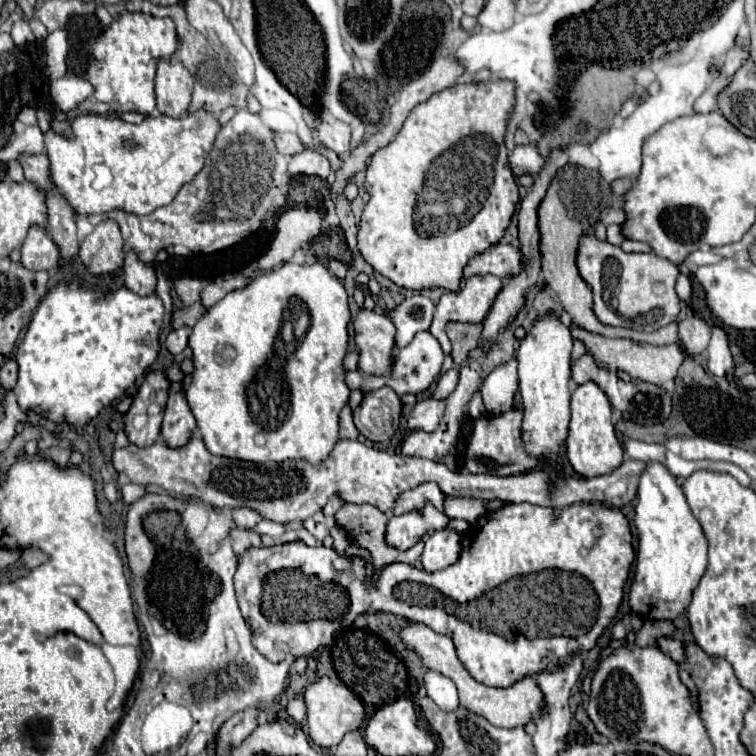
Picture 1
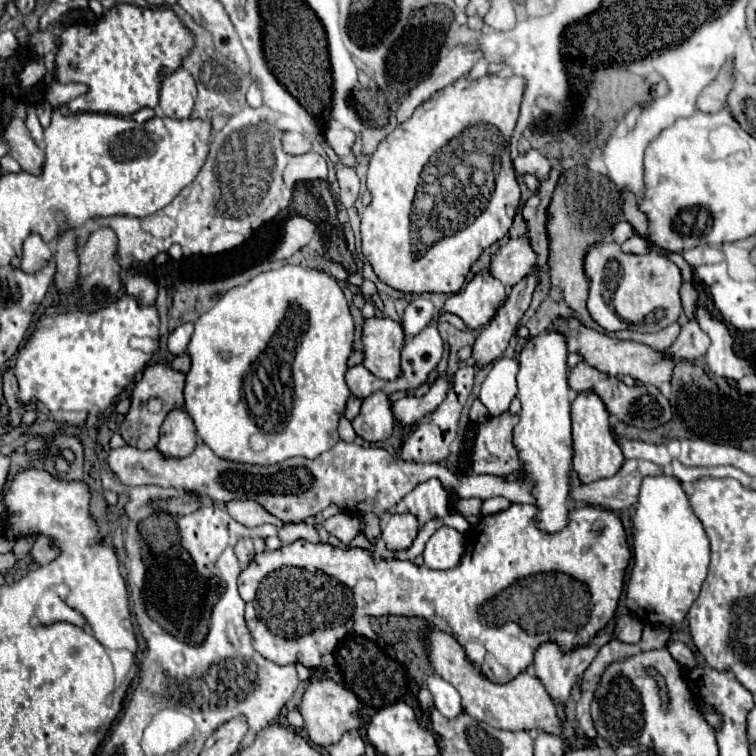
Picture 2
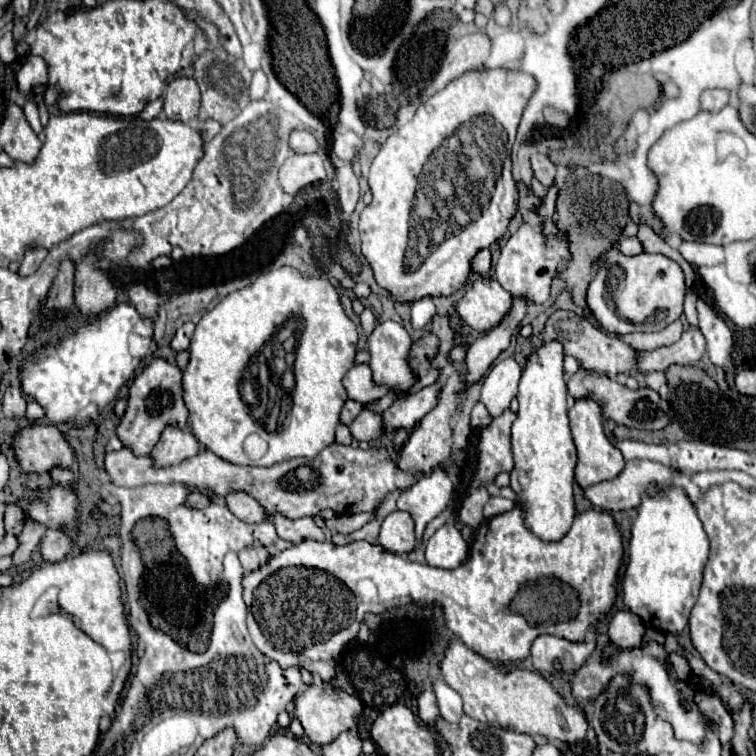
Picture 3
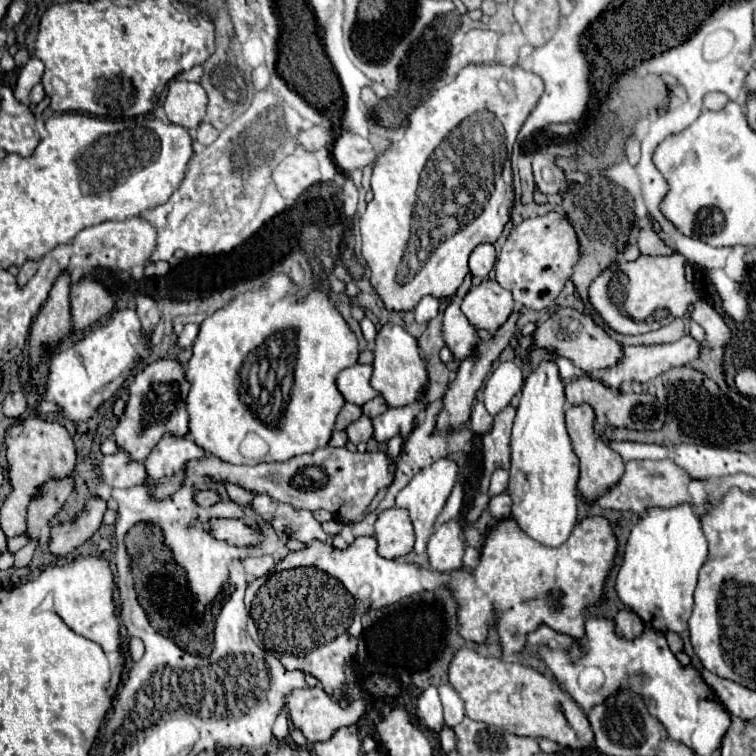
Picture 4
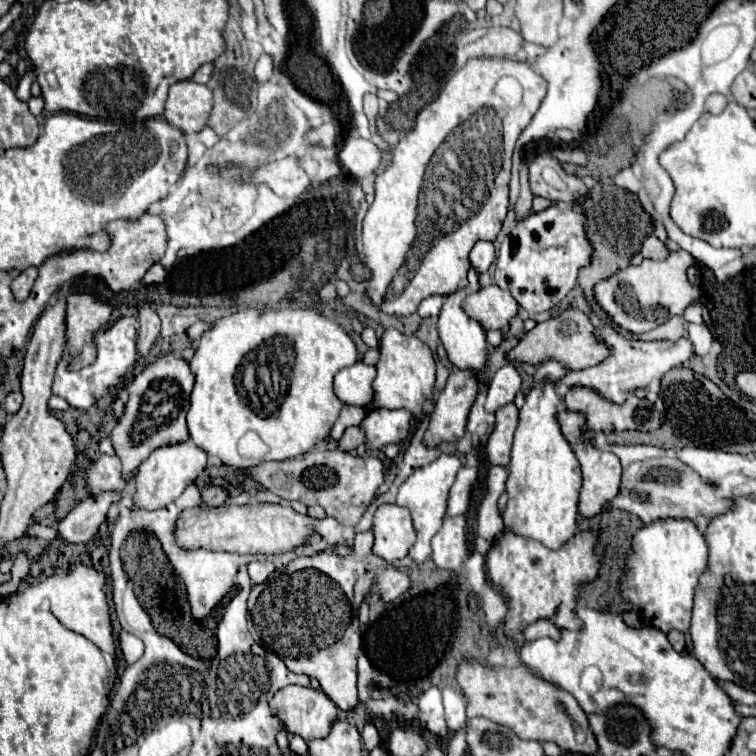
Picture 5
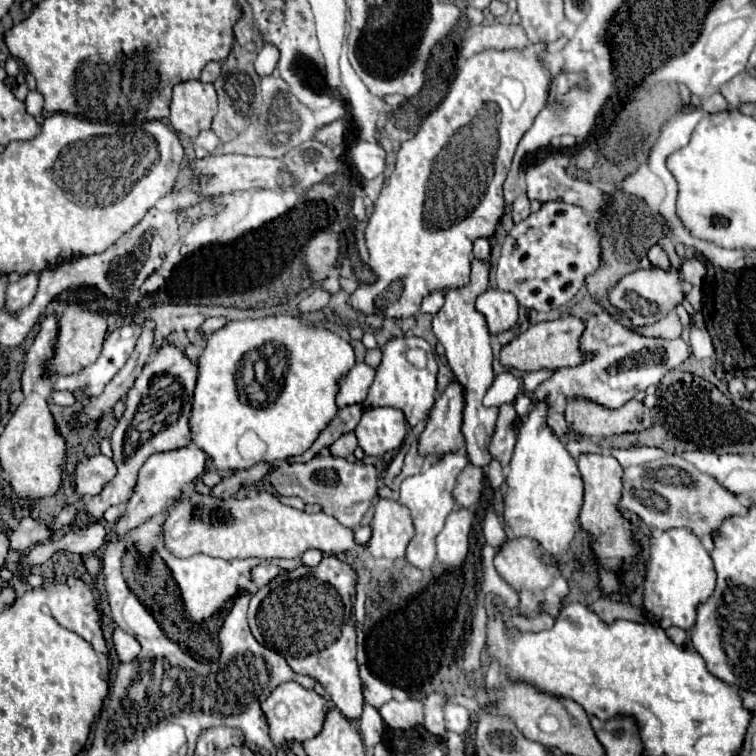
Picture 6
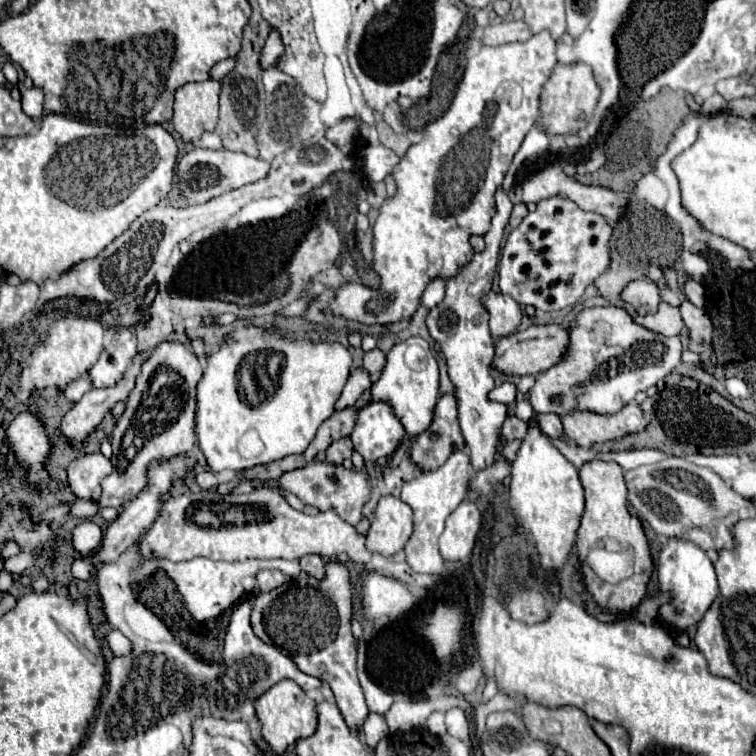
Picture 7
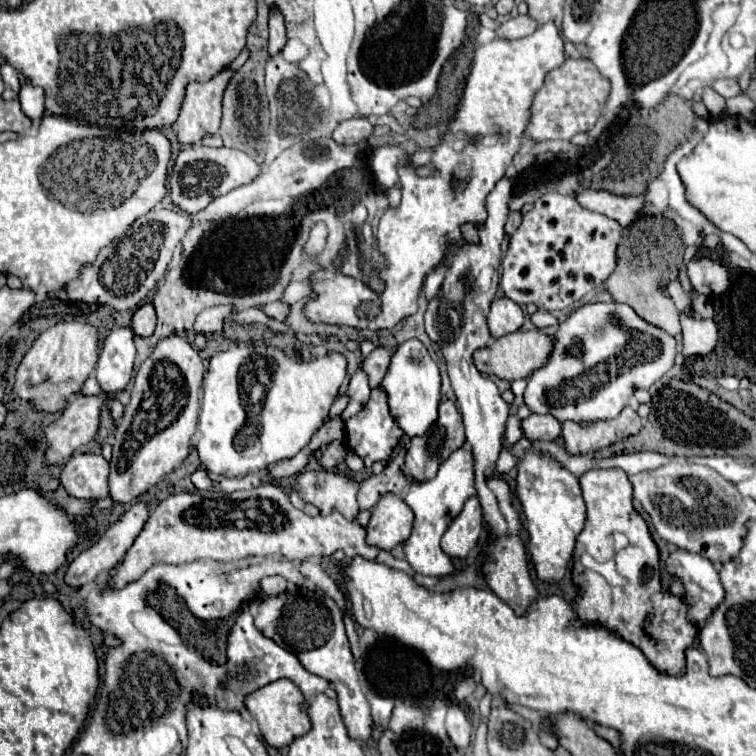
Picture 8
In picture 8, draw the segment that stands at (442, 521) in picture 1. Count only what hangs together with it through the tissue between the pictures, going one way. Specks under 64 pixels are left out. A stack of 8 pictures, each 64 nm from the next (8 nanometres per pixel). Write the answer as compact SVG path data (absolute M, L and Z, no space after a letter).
M384 494L372 508L372 518L366 528L366 542L382 550L392 550L410 536L412 520L414 514L400 496Z

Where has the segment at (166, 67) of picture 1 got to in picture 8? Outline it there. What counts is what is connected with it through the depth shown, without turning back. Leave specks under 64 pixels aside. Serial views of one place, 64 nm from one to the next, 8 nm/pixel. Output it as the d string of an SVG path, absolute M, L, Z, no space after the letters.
M226 68L204 84L188 84L182 112L176 122L176 134L180 130L180 144L200 144L204 136L218 134L222 122L224 88L234 74L236 70Z

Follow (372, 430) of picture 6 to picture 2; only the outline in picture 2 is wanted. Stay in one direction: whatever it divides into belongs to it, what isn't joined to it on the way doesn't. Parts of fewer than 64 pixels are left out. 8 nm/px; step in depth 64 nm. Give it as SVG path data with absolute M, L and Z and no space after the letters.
M446 376L438 378L424 396L404 396L392 404L392 412L396 412L396 422L404 426L414 426L426 414L434 412L450 390L450 380Z

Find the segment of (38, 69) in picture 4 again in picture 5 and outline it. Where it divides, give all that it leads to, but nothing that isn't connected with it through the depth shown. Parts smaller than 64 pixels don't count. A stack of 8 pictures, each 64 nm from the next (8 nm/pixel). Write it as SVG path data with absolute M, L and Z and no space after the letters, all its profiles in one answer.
M28 72L28 74L19 81L15 90L16 96L18 96L20 100L24 100L24 102L28 102L28 98L30 98L30 84L32 84L32 76L30 76L30 72Z

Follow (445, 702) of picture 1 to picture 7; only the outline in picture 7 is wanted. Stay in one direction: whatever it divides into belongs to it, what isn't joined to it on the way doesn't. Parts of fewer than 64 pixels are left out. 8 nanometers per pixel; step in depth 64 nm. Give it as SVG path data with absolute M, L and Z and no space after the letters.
M450 708L446 712L446 728L448 734L452 734L454 738L460 738L462 742L470 742L470 722L462 708Z

